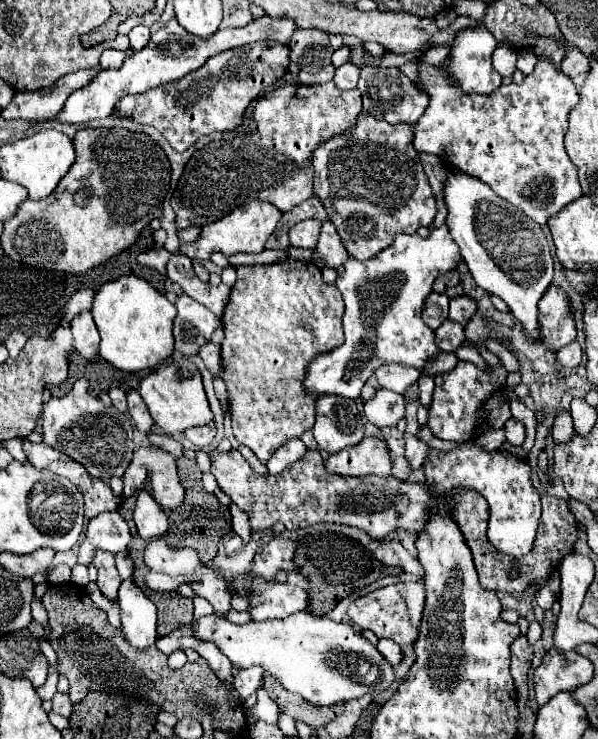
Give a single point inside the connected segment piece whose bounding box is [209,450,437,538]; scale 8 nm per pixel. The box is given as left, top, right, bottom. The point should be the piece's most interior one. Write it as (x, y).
(304, 494)

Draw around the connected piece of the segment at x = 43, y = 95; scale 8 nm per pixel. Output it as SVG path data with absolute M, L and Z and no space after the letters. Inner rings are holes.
M79 70L63 76L51 88L37 92L15 92L9 106L1 110L3 120L27 120L27 122L47 122L57 116L61 104L69 98L69 92L75 92L97 74L95 70Z

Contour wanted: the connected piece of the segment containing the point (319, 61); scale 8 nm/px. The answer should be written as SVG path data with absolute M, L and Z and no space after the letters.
M297 30L289 42L291 60L305 72L319 72L331 62L333 48L329 38L321 30Z

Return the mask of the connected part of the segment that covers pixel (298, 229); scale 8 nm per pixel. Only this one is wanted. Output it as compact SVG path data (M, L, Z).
M315 218L297 222L289 230L289 244L295 248L313 248L317 244L317 232L321 230L321 222Z

